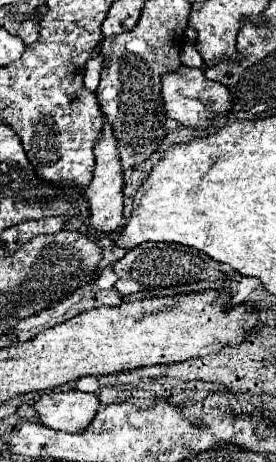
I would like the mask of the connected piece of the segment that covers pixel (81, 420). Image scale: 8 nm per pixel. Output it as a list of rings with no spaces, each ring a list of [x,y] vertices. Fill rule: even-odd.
[[[78,389],[46,393],[42,395],[34,409],[42,417],[42,425],[62,431],[82,431],[94,419],[100,401],[94,393],[82,393]]]

